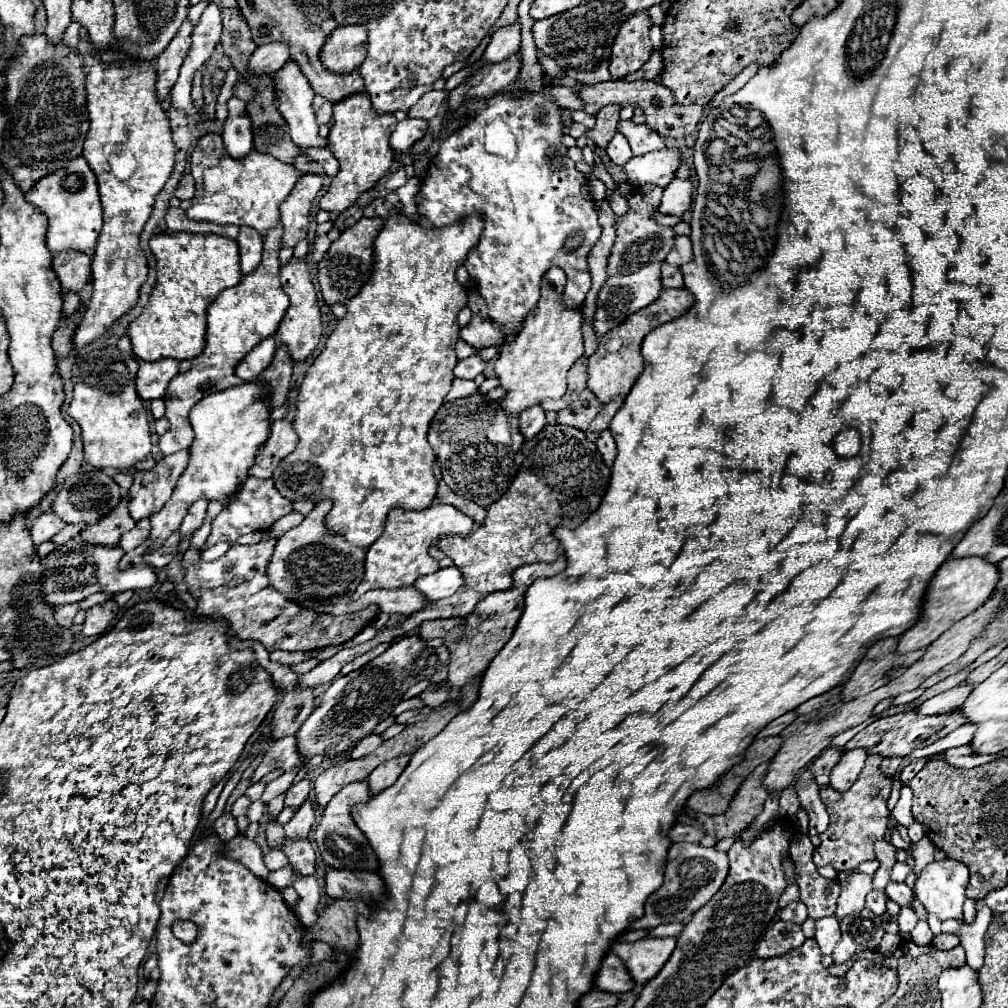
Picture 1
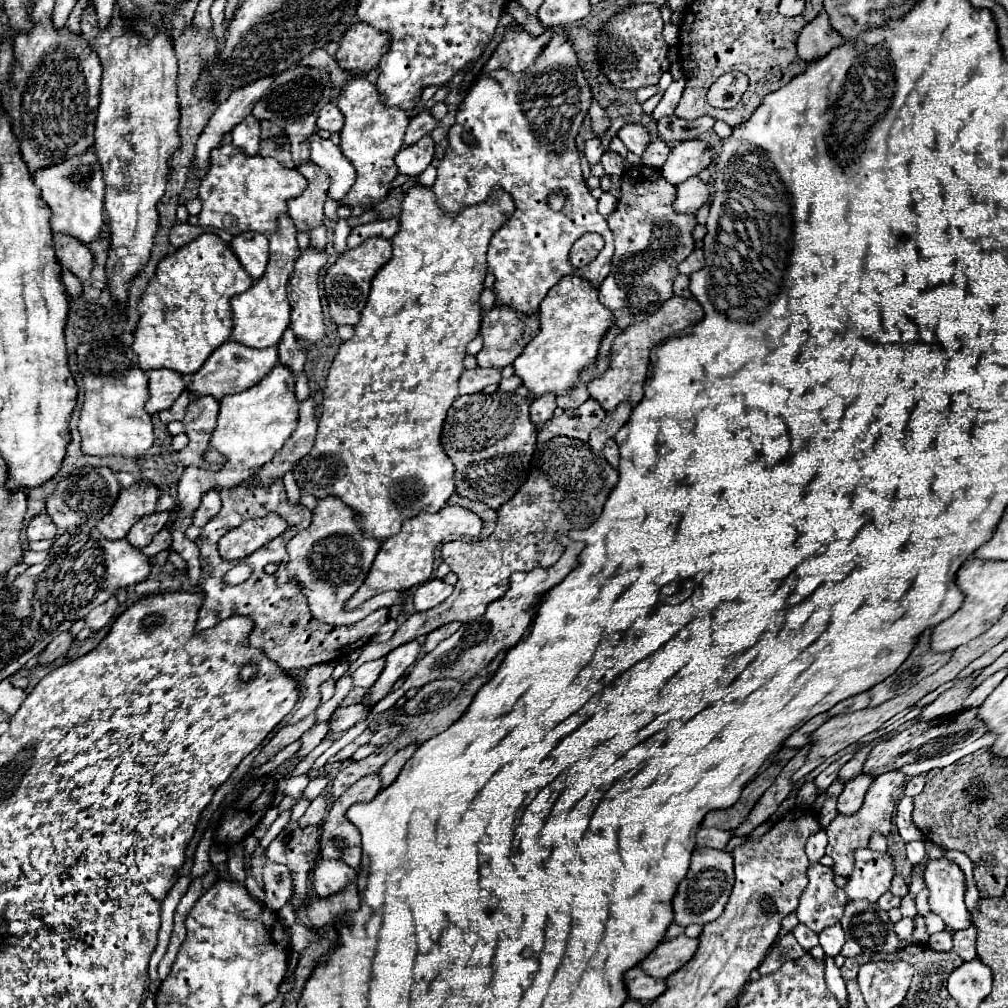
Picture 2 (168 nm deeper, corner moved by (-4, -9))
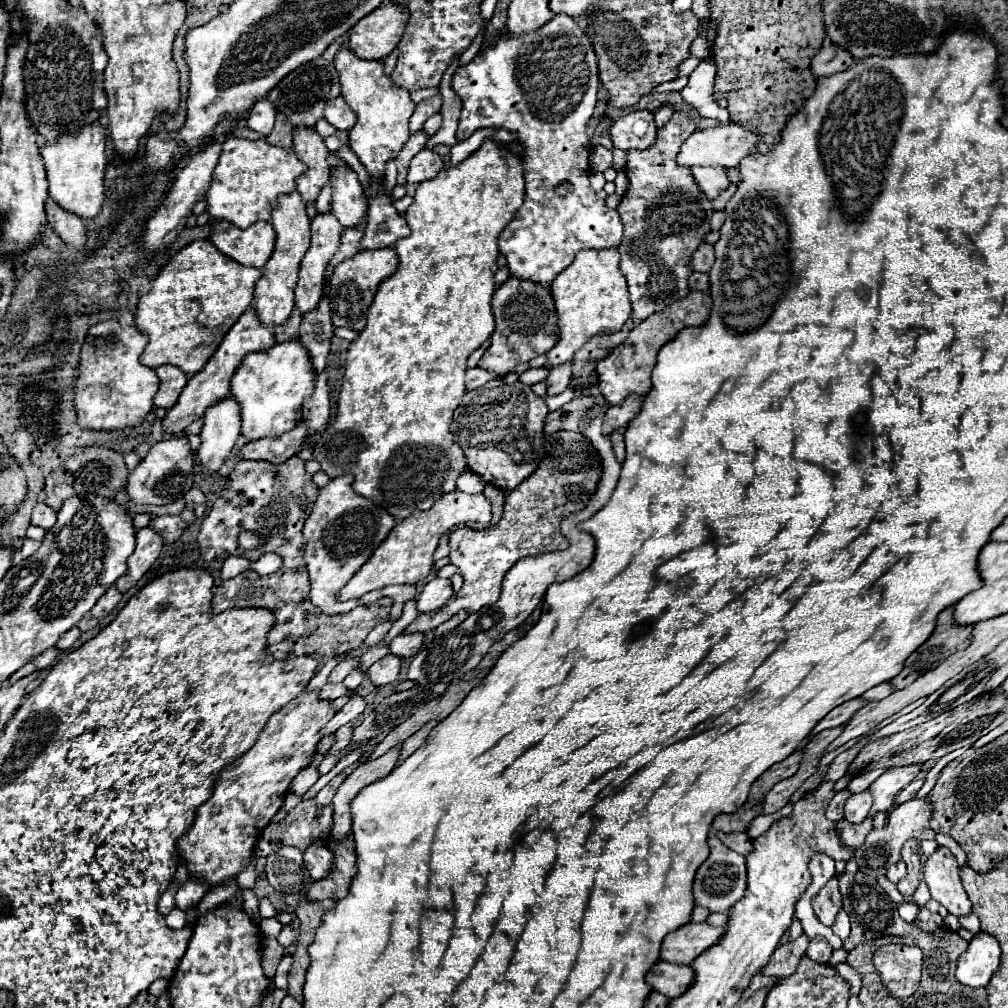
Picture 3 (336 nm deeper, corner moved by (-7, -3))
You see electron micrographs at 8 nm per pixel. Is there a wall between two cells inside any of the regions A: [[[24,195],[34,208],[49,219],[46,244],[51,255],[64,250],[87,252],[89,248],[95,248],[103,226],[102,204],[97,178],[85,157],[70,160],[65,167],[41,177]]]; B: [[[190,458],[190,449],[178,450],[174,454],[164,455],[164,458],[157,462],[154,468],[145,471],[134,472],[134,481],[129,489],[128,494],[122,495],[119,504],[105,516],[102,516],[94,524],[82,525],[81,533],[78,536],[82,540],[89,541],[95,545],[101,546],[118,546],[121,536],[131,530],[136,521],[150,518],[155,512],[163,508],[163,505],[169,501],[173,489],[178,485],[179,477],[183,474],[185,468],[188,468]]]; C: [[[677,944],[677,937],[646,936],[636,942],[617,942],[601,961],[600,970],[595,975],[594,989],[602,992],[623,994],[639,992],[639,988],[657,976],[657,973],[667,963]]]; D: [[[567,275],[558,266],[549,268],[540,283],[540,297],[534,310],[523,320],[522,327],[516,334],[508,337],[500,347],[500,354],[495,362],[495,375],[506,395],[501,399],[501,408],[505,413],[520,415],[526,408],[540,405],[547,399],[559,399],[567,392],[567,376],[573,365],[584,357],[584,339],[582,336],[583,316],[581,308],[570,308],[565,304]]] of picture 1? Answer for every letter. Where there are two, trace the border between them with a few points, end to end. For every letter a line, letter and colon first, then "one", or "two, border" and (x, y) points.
A: one
B: two, border (128, 492), (128, 512), (136, 520)
C: two, border (611, 950), (624, 964), (632, 979), (640, 986)
D: one

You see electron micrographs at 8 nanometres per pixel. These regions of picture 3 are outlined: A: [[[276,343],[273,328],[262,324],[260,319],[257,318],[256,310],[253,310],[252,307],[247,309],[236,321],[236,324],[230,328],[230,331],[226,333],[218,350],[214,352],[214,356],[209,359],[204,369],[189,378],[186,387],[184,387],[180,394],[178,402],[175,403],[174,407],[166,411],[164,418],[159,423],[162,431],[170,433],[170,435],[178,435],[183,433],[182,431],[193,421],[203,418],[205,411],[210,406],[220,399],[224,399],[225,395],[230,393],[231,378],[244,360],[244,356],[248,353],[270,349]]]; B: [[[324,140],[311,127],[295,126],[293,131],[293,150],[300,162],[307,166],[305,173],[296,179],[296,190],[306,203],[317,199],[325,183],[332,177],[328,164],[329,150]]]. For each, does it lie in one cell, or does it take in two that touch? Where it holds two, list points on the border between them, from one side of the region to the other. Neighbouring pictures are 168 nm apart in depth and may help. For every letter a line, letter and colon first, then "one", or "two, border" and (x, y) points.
A: one
B: one

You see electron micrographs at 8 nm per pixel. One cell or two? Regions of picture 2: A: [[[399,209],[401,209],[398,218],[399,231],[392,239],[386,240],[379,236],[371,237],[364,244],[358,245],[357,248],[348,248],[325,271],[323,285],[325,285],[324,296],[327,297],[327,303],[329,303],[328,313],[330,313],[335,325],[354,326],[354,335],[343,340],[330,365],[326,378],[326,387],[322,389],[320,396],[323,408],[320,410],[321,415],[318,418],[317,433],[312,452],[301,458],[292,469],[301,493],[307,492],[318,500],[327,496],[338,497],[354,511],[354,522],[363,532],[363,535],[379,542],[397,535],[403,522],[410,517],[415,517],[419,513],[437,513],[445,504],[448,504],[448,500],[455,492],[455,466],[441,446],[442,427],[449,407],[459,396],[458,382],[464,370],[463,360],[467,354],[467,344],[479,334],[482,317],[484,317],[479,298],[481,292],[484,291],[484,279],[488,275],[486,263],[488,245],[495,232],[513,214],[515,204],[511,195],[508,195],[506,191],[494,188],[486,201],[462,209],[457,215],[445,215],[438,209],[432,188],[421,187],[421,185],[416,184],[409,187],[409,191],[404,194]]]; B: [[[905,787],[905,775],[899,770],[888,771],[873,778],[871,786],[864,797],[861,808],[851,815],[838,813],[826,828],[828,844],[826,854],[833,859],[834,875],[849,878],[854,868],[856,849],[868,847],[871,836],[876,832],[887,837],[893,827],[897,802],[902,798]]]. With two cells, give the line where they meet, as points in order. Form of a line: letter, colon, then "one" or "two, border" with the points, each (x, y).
A: two, border (390, 240), (391, 256), (374, 273), (364, 307), (354, 326)
B: one

